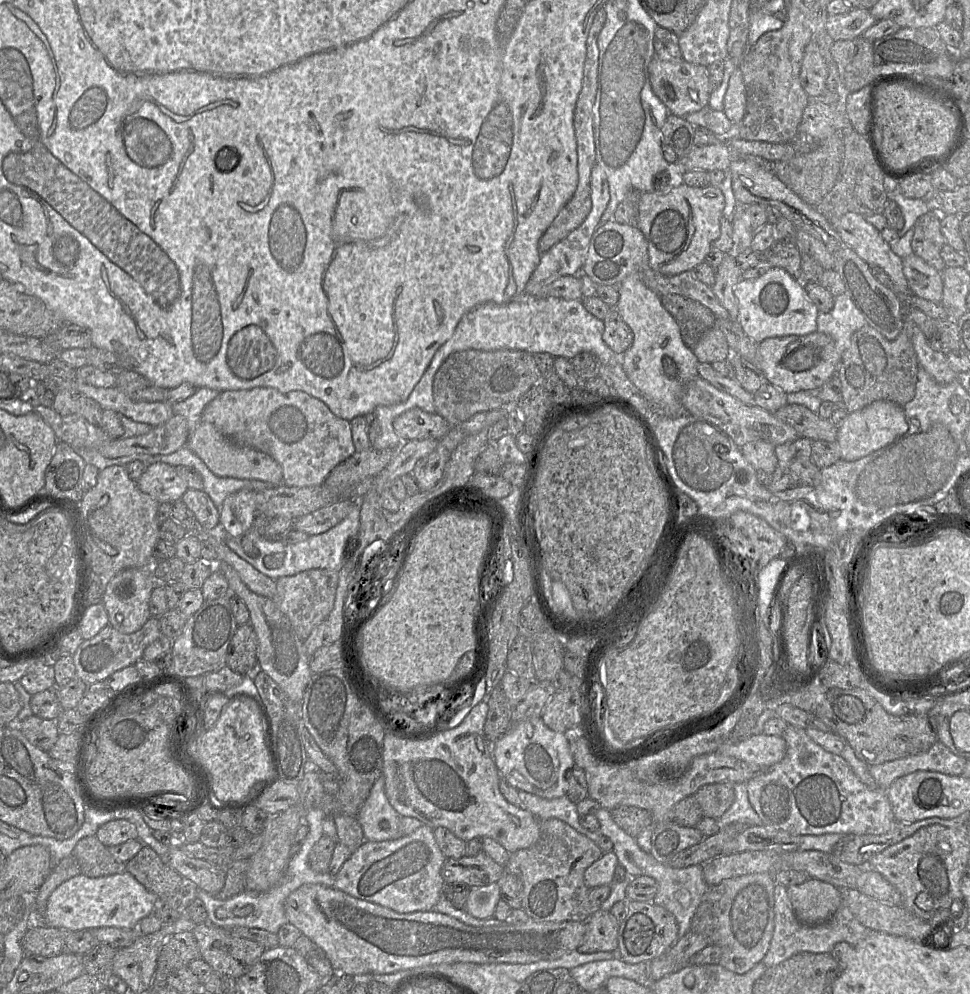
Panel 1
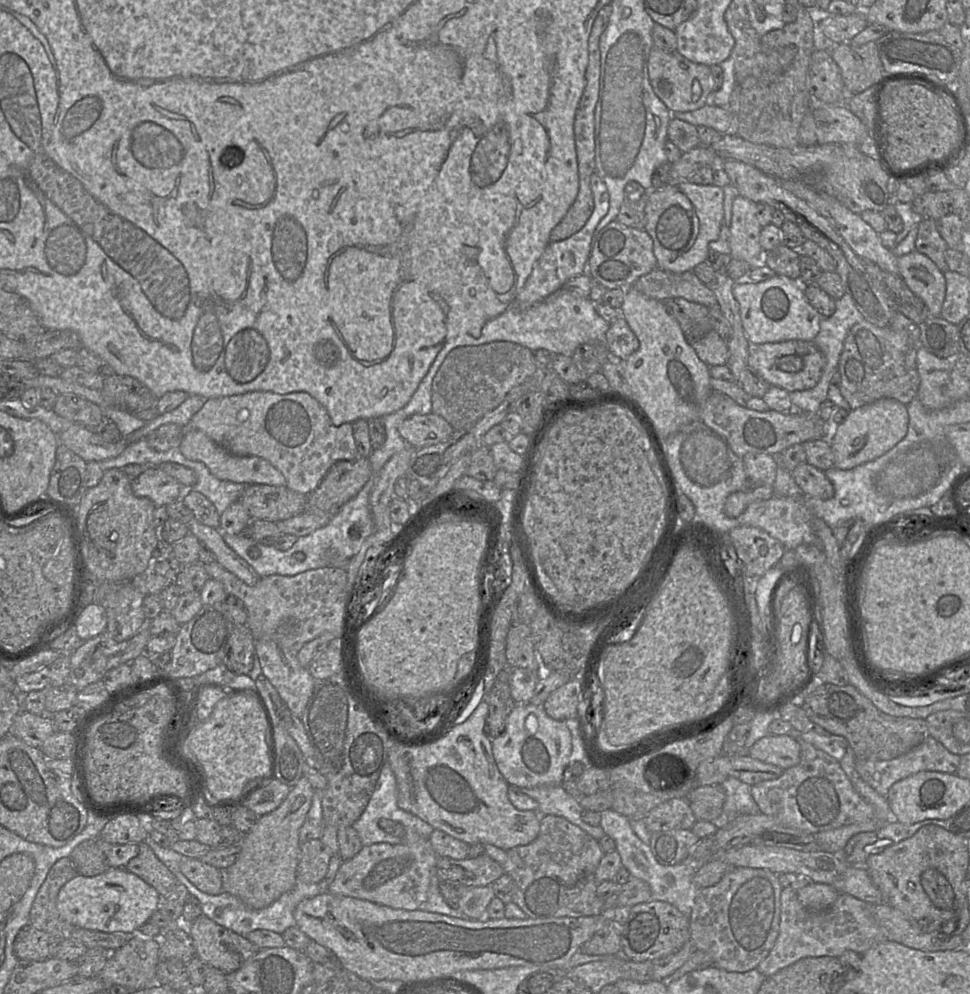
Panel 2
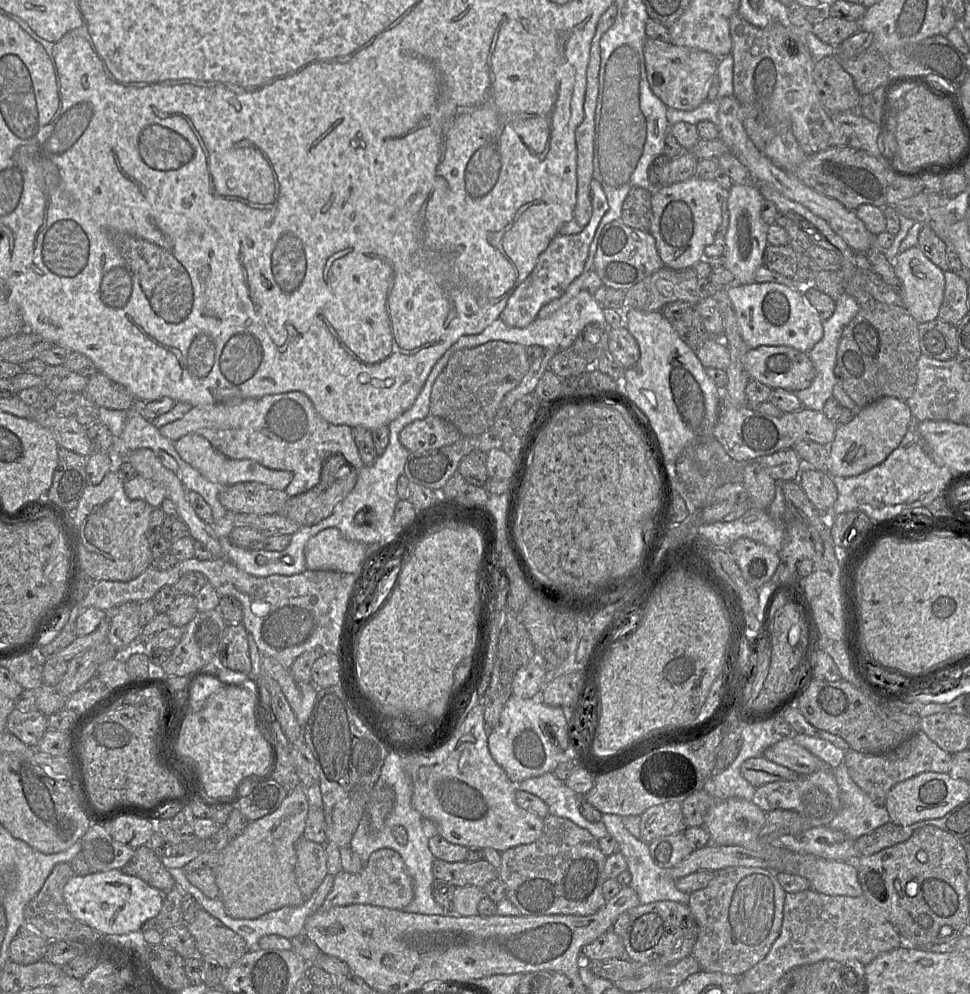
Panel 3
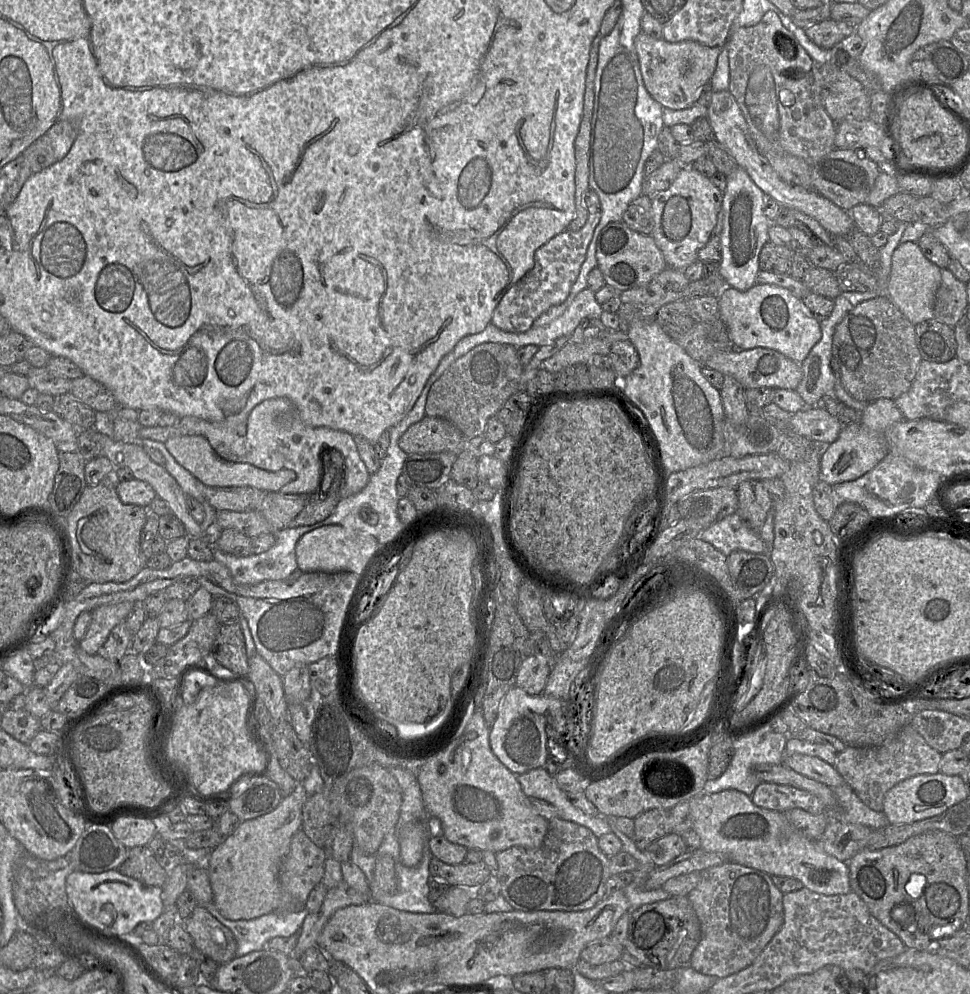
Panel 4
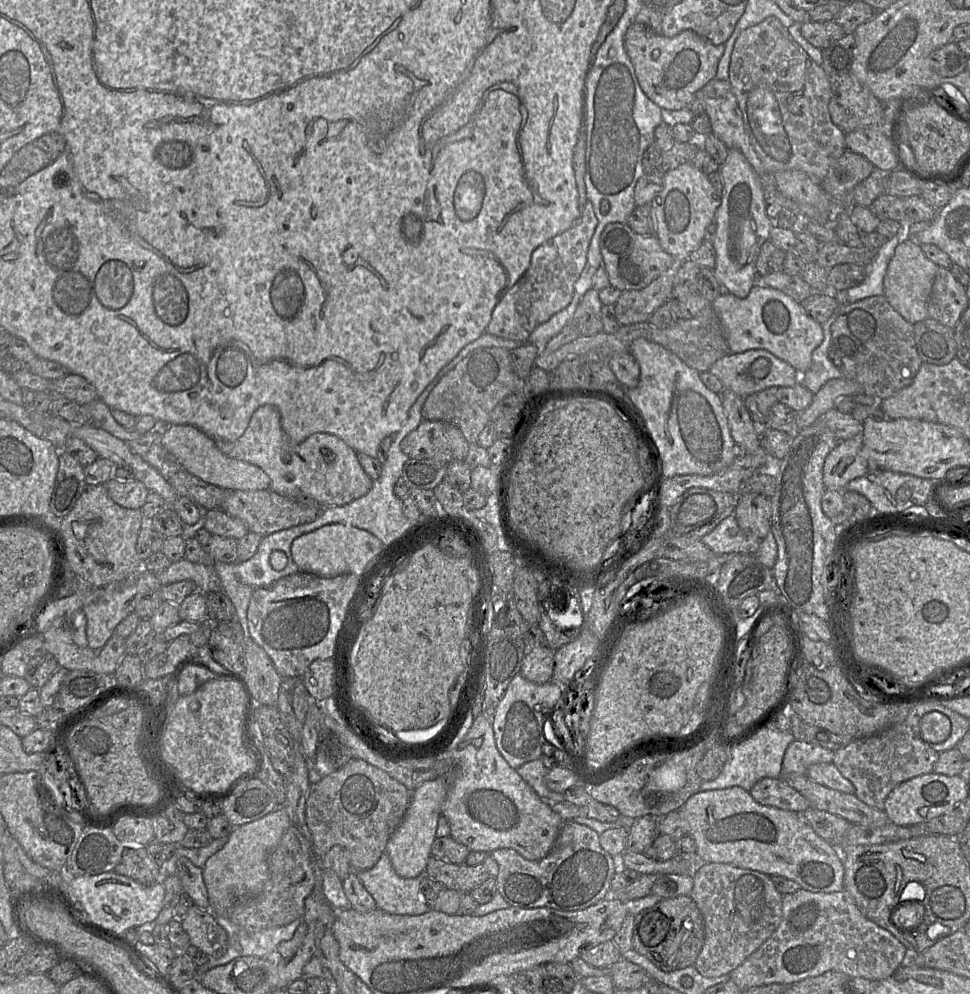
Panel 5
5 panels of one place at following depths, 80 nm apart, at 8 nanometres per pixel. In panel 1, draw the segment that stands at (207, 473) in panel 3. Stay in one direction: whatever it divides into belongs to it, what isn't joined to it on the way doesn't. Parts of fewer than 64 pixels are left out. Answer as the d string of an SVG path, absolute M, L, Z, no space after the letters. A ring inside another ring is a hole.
M200 422L191 432L185 445L197 455L216 476L260 480L273 485L282 483L282 467L276 460L264 452L234 443L209 422Z

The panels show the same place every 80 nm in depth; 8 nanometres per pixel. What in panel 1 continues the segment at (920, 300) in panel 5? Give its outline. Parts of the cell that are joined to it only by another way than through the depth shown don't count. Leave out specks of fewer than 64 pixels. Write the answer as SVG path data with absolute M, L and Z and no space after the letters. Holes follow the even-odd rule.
M911 254L903 258L903 272L910 292L935 303L941 303L943 279L941 272L928 265L922 258Z

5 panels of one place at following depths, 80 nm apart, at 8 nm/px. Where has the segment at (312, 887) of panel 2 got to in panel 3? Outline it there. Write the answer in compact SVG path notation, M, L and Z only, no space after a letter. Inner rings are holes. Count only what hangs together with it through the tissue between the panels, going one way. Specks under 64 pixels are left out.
M173 868L169 869L169 871L175 880L175 884L182 890L183 894L190 894L194 899L196 899L203 910L220 920L226 927L241 936L246 942L249 950L257 949L258 941L266 935L279 935L287 939L292 939L295 936L302 934L306 919L318 910L316 909L316 905L313 903L313 898L309 898L300 906L285 906L268 912L256 919L234 919L226 913L224 905L219 898L208 898L198 888L193 886L186 878L185 872L182 868Z

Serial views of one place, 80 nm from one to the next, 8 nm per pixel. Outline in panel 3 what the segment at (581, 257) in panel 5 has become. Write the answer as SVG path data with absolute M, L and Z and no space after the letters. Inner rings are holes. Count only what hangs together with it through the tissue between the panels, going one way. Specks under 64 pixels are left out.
M594 178L590 183L590 193L593 211L587 226L579 234L557 235L540 254L535 268L511 294L500 314L499 318L506 325L518 328L528 326L537 318L539 310L544 305L561 297L573 280L583 272L595 231L609 209L606 194Z

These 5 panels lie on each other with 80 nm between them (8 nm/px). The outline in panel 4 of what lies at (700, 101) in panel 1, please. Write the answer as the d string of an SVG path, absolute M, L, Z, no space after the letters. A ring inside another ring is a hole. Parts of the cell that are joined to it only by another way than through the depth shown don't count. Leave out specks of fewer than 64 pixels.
M642 31L636 36L634 44L646 90L663 108L673 110L693 106L700 93L709 88L722 51L721 47L708 47L693 40L670 43Z

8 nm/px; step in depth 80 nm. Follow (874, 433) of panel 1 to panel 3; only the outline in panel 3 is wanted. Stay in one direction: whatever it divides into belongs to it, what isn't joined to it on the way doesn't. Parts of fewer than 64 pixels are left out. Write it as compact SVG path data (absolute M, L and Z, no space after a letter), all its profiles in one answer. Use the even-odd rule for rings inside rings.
M882 397L860 408L850 422L837 426L828 446L826 472L829 475L851 477L882 463L899 445L912 420L906 401L895 397Z

